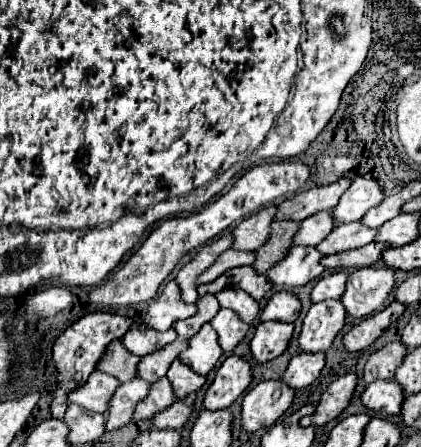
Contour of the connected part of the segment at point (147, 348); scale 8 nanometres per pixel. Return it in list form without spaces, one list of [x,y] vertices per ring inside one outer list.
[[[132,328],[126,332],[126,336],[122,338],[122,344],[128,352],[136,354],[136,356],[146,356],[146,354],[152,354],[168,344],[172,344],[176,340],[176,332],[170,328],[166,332],[158,332],[158,330],[152,330],[152,328]]]

